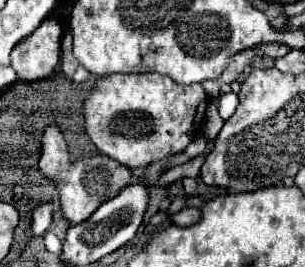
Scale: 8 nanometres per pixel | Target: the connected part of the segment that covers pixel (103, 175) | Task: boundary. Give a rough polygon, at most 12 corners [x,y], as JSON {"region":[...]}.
{"region":[[61,130],[43,134],[39,170],[73,224],[131,182],[105,154],[71,162]]}

